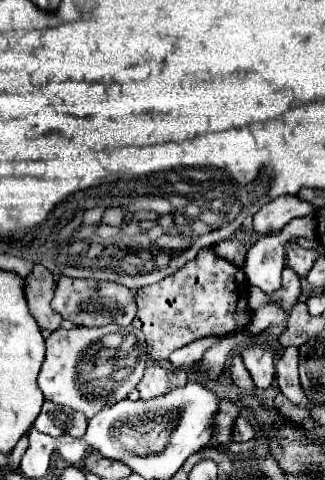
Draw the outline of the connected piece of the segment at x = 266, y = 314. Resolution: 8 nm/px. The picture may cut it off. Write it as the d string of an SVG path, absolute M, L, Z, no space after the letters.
M265 305L265 307L261 307L259 311L253 313L253 319L251 319L251 325L249 325L249 333L257 335L257 333L261 333L263 329L281 323L285 317L287 317L285 311L275 309L275 305Z

